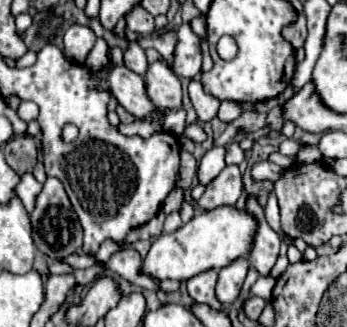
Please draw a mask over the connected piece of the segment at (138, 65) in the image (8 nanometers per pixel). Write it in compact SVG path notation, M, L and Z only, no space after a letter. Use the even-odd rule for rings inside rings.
M130 42L126 54L124 54L124 64L128 70L144 76L146 70L148 70L148 60L146 60L146 54L144 50L136 44L136 42Z

